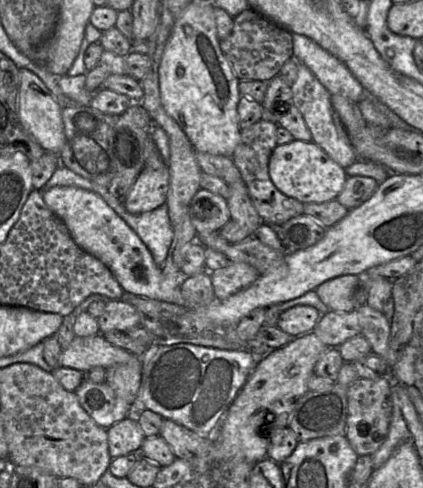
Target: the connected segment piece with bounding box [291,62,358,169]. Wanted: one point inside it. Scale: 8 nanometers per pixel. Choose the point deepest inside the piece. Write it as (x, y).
(313, 100)

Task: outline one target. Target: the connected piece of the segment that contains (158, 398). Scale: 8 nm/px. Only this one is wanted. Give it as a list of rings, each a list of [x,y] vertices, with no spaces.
[[[178,343],[155,346],[142,361],[138,404],[211,439],[258,361],[249,350],[226,350]]]

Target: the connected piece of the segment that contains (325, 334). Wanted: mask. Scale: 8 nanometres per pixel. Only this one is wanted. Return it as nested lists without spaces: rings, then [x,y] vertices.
[[[355,310],[351,312],[329,311],[318,321],[313,332],[327,347],[339,347],[345,341],[361,333],[358,314]]]

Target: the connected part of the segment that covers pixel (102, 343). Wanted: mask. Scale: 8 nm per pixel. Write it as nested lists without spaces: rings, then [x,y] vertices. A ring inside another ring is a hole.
[[[102,334],[89,337],[78,337],[62,350],[60,365],[85,372],[93,367],[105,369],[122,363],[128,363],[136,355],[114,346]]]

